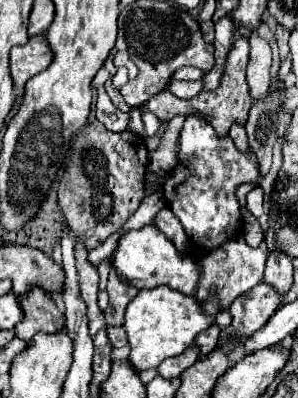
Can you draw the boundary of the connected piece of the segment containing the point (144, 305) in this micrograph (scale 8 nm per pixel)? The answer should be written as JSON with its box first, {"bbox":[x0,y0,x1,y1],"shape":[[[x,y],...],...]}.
{"bbox":[125,287,215,371],"shape":[[[155,287],[149,291],[139,291],[139,295],[127,305],[125,311],[125,331],[131,345],[131,363],[137,371],[157,367],[167,357],[181,355],[193,345],[201,331],[207,331],[215,319],[203,311],[201,301],[193,295],[183,295],[167,287]]]}

